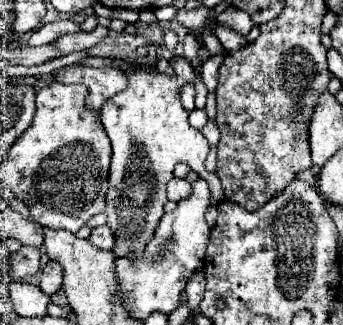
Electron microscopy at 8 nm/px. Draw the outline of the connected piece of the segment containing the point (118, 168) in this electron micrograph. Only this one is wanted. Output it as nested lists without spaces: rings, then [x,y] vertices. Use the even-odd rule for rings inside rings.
[[[114,56],[114,64],[128,78],[124,92],[108,98],[102,108],[102,124],[112,142],[112,164],[108,176],[108,202],[106,202],[106,224],[116,234],[114,256],[130,256],[138,248],[142,250],[152,238],[160,218],[164,216],[166,182],[172,178],[176,164],[188,164],[194,172],[204,178],[211,191],[212,205],[224,199],[224,190],[215,173],[204,168],[208,156],[208,140],[200,130],[188,124],[188,110],[180,102],[182,86],[186,84],[180,76],[166,76],[158,70],[144,70],[134,66],[128,58]]]

